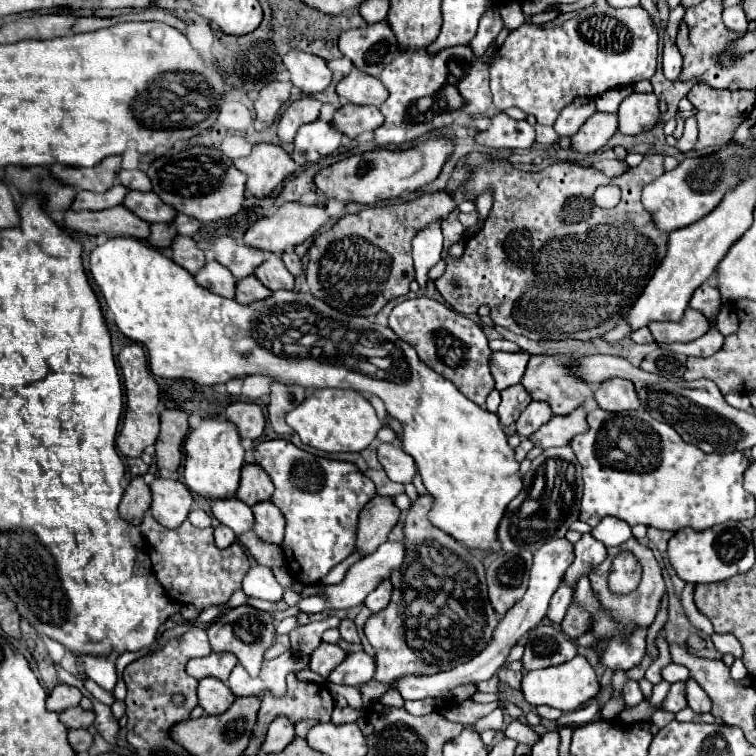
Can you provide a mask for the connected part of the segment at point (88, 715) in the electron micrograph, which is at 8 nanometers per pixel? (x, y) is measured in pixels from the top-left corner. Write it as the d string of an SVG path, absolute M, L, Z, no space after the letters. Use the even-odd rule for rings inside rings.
M71 707L71 709L65 709L59 719L69 727L69 729L81 729L81 727L89 727L95 719L95 713L93 711L85 711L81 707Z

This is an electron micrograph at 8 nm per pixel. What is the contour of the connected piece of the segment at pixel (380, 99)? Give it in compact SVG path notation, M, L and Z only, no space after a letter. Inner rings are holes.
M353 69L337 85L337 95L353 105L373 105L381 107L387 101L387 89L377 77Z

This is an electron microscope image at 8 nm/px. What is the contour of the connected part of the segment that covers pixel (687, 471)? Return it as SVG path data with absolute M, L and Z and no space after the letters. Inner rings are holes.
M595 409L587 415L589 431L575 435L571 447L583 467L583 499L579 519L585 523L597 523L607 515L619 517L629 525L649 525L657 529L679 531L691 527L695 531L709 529L727 521L743 521L755 517L755 497L743 489L743 473L749 467L745 453L705 455L695 445L685 443L679 433L661 421L655 421L645 409L639 409L639 423L631 421L631 415L613 415L603 409Z

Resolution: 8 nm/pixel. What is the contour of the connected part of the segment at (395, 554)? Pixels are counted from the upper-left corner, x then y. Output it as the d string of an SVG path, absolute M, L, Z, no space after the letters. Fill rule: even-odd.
M385 541L383 545L379 545L379 549L367 557L363 557L359 563L355 563L345 579L339 583L339 585L327 585L327 591L325 591L325 597L303 597L297 607L305 613L319 613L319 611L325 611L327 609L351 609L351 607L357 607L377 585L379 581L387 579L393 569L401 569L405 557L403 557L403 541Z

